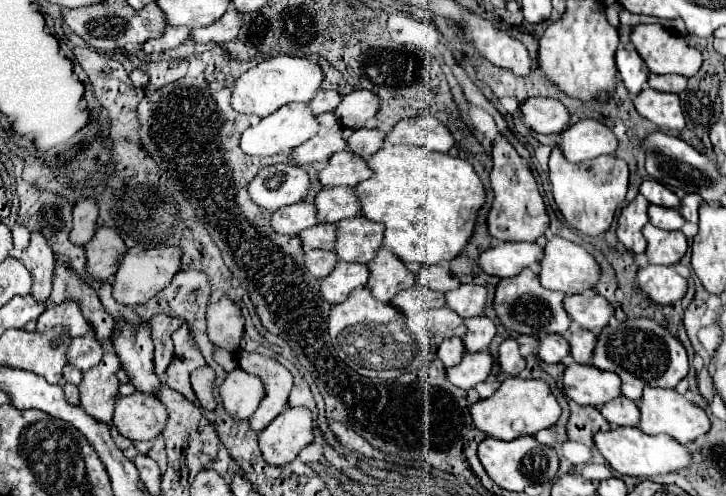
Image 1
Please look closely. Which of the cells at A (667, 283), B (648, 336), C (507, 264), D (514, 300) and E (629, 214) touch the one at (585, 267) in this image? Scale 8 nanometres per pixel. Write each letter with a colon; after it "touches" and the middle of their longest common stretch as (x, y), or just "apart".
A: apart
B: apart
C: touches (542, 257)
D: touches (546, 287)
E: apart

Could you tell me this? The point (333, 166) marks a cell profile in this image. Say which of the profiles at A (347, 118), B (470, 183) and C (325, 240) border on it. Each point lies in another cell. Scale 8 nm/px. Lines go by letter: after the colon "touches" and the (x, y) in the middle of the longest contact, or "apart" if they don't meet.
A: apart
B: touches (369, 177)
C: apart

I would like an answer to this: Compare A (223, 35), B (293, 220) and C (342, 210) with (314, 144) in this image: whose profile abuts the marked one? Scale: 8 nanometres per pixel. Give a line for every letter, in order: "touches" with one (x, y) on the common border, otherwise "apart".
A: apart
B: apart
C: apart

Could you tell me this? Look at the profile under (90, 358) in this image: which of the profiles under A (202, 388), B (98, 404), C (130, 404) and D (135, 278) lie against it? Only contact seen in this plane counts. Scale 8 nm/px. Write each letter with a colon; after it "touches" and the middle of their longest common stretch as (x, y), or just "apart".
A: apart
B: touches (97, 363)
C: apart
D: apart

